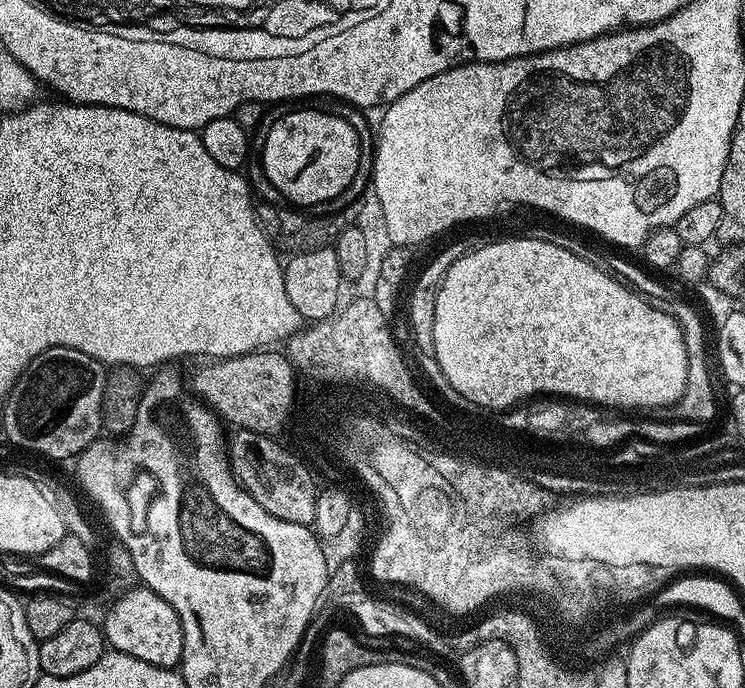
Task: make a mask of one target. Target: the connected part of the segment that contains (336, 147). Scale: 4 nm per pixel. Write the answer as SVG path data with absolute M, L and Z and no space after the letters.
M296 108L270 124L267 125L268 133L264 136L264 153L259 153L258 159L266 178L277 188L284 200L289 200L285 200L289 205L312 210L318 203L338 198L338 194L342 194L350 186L355 172L360 169L360 140L359 134L349 121L336 116L332 110L319 112L316 108Z

